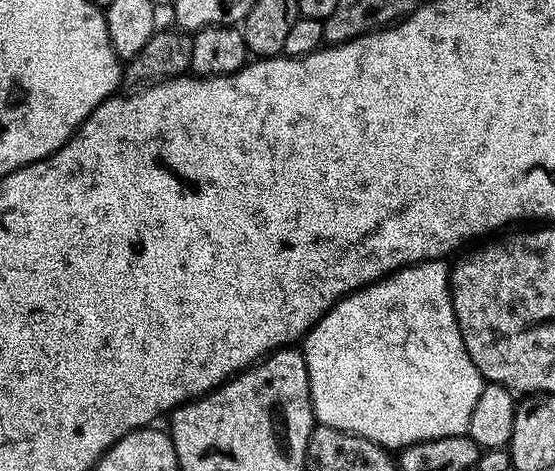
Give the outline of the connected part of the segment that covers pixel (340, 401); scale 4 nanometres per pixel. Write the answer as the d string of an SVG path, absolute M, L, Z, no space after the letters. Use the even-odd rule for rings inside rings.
M446 261L403 266L378 282L342 298L307 331L301 342L309 372L311 410L320 426L347 430L391 452L409 444L466 434L473 404L485 379L469 360L451 303Z

